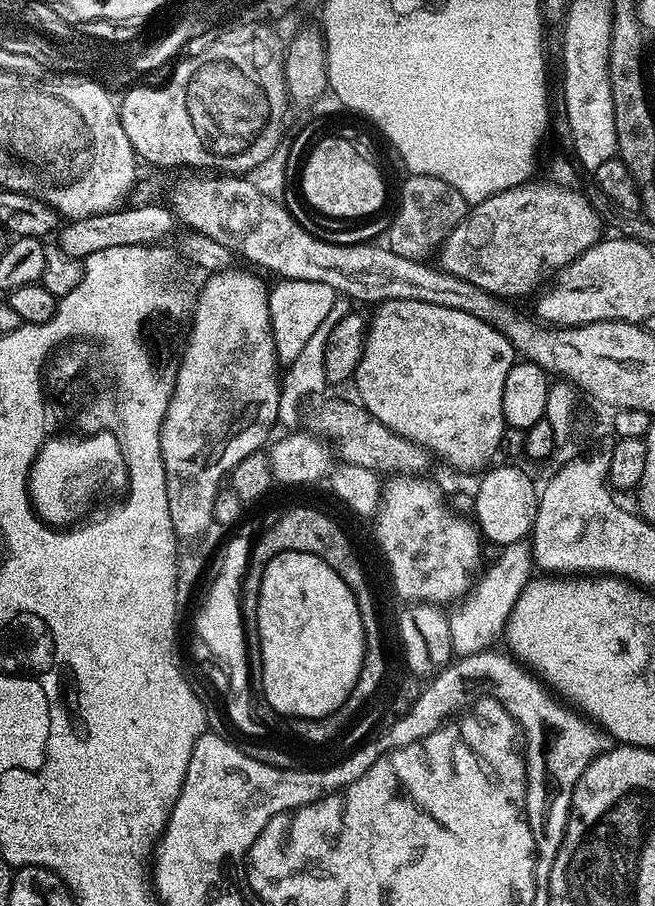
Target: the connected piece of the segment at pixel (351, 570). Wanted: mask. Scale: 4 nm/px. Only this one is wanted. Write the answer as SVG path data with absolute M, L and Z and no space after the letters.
M306 506L306 508L292 508L285 516L280 516L264 533L255 537L252 545L252 553L248 556L248 568L244 572L244 577L240 583L240 613L242 614L242 630L245 634L246 654L248 655L249 684L256 680L256 664L262 664L262 642L258 634L258 614L256 613L256 599L262 590L262 574L266 566L278 554L283 552L309 552L315 554L320 552L318 558L324 556L322 562L350 586L354 598L358 602L358 614L362 618L364 627L364 655L368 660L376 660L380 664L380 658L386 654L386 648L380 645L380 620L376 617L376 600L372 597L372 592L368 589L368 580L364 577L365 565L359 564L353 559L353 554L345 544L349 533L343 527L333 527L325 520L324 515L316 515L316 506Z

